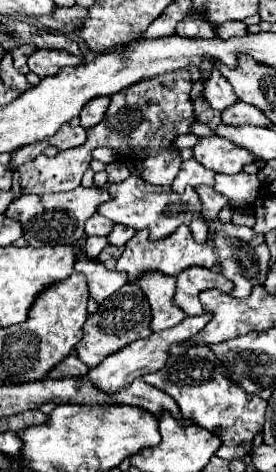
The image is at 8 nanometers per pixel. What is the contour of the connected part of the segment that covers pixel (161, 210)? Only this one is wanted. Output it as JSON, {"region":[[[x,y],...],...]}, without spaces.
{"region":[[[129,175],[125,181],[105,183],[101,189],[111,193],[113,199],[105,201],[97,209],[97,213],[111,219],[113,223],[127,225],[135,231],[141,231],[147,227],[151,231],[151,239],[163,239],[171,235],[179,225],[189,225],[193,215],[203,215],[201,201],[197,193],[193,191],[193,187],[185,189],[183,193],[175,193],[171,187],[155,187],[155,185],[145,183],[145,179],[139,175]]]}

